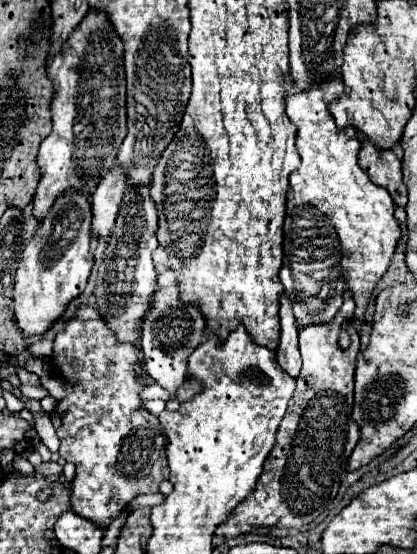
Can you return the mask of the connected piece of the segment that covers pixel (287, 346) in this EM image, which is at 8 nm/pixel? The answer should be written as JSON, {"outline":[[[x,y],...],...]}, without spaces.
{"outline":[[[287,295],[281,297],[279,313],[281,313],[281,335],[279,335],[277,361],[289,375],[297,377],[301,371],[301,355],[299,355],[299,343],[297,343],[297,323]]]}

